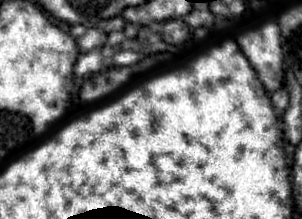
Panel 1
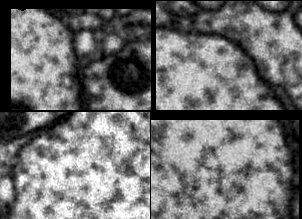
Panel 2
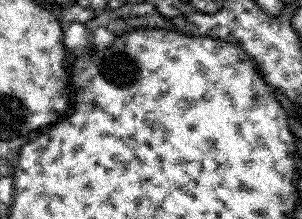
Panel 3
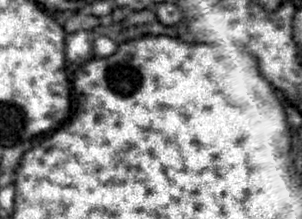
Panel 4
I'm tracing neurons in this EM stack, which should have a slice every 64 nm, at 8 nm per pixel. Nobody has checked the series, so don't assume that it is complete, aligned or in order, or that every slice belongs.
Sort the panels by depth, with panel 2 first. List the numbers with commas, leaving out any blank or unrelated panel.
2, 3, 4, 1

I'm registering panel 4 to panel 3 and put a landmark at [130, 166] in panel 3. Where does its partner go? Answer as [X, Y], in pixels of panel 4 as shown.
[133, 172]

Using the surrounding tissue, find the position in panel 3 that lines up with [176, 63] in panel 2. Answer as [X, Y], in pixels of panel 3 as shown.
[172, 63]

